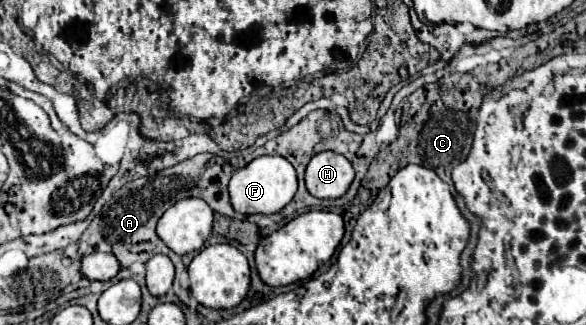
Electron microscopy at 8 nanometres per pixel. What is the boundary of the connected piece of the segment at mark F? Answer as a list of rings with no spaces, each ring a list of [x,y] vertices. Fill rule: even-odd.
[[[261,155],[255,157],[251,163],[245,167],[237,169],[229,181],[229,195],[231,195],[231,205],[237,213],[243,215],[253,215],[253,213],[279,213],[295,195],[297,191],[297,175],[293,165],[281,157],[281,155]]]

